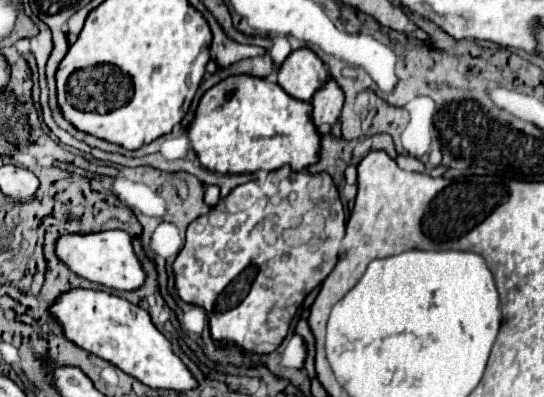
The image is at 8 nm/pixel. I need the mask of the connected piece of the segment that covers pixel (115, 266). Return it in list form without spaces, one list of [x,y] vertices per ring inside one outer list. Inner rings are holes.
[[[107,230],[99,234],[67,234],[57,240],[55,252],[59,260],[67,264],[69,270],[111,290],[137,290],[147,278],[133,250],[131,236],[123,230]]]

